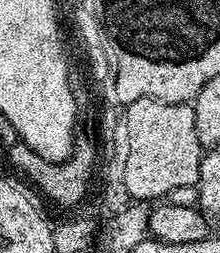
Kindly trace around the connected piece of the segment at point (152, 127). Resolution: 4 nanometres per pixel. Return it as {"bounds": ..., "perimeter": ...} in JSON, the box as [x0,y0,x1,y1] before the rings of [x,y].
{"bounds":[124,97,204,201],"perimeter":[[[144,97],[125,104],[128,121],[129,156],[125,162],[124,184],[134,201],[165,200],[172,189],[197,184],[204,148],[196,137],[196,117],[190,103],[169,103]]]}

